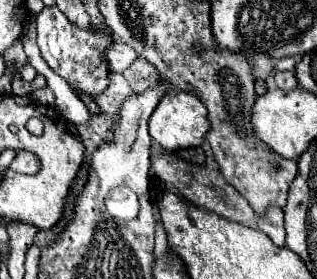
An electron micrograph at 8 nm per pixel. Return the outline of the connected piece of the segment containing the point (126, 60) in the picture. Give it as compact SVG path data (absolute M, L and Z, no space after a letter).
M121 41L111 43L111 45L105 49L105 55L103 55L107 67L109 67L111 71L115 71L115 73L123 73L123 71L133 63L135 57L137 57L137 53L135 53L129 45L125 45L125 43L121 43Z

